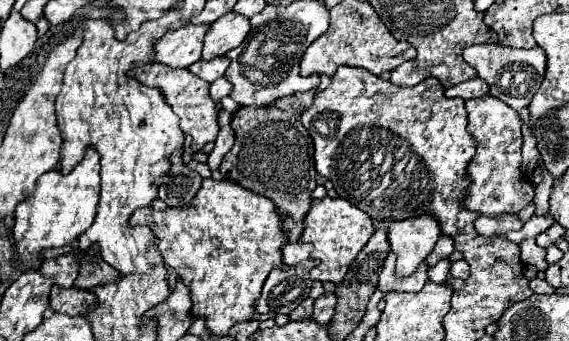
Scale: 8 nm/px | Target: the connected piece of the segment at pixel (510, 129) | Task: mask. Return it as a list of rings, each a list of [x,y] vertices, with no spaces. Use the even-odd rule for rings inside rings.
[[[491,95],[469,99],[465,101],[465,107],[467,107],[467,119],[469,119],[467,131],[477,141],[477,153],[467,165],[469,187],[465,189],[463,207],[467,211],[475,211],[487,217],[519,213],[523,207],[527,207],[533,201],[533,195],[535,195],[535,189],[529,177],[525,177],[519,171],[521,143],[523,143],[519,113],[515,113],[513,109],[509,109],[507,103]]]

